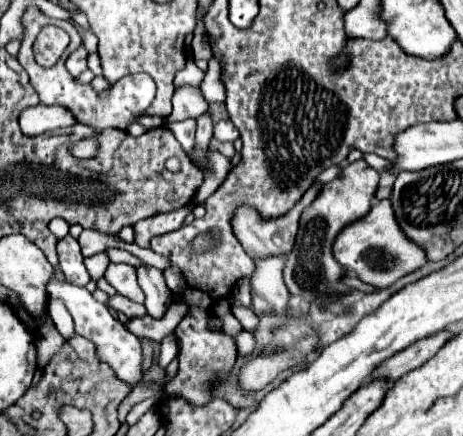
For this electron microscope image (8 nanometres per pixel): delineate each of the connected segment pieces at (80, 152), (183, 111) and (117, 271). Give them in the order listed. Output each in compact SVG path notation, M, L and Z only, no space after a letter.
M88 138L86 140L76 143L72 149L71 153L77 159L91 159L95 157L98 151L98 142L96 138Z
M179 87L173 93L173 113L167 121L183 121L189 117L203 115L209 109L203 95L199 91L193 91L193 87Z
M111 263L105 271L105 279L109 285L113 285L117 289L119 295L143 303L145 301L145 293L141 291L139 283L137 283L137 269L127 265L127 263Z

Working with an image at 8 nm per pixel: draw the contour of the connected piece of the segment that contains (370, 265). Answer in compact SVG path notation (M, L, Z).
M389 199L377 201L365 217L341 229L333 243L333 257L343 265L345 271L353 271L363 283L375 285L379 289L389 287L403 275L427 263L425 251L419 245L411 243L411 239L407 239L397 225Z

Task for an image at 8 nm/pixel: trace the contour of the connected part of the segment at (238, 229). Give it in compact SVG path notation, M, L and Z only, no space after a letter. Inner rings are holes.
M313 185L309 187L309 191L305 191L305 195L301 197L301 201L291 207L285 215L277 217L277 219L261 219L261 215L257 215L257 211L253 211L253 207L237 207L237 211L233 213L233 233L237 235L237 241L245 247L249 257L269 257L269 255L287 255L293 249L295 243L295 235L299 229L299 217L301 211L311 205L311 201L315 199L315 195L319 193L321 185Z

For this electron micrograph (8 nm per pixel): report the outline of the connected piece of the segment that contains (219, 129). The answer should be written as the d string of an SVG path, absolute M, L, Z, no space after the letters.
M219 121L215 125L215 135L213 137L217 137L219 141L231 141L233 143L239 137L239 131L235 129L235 125L231 121Z

